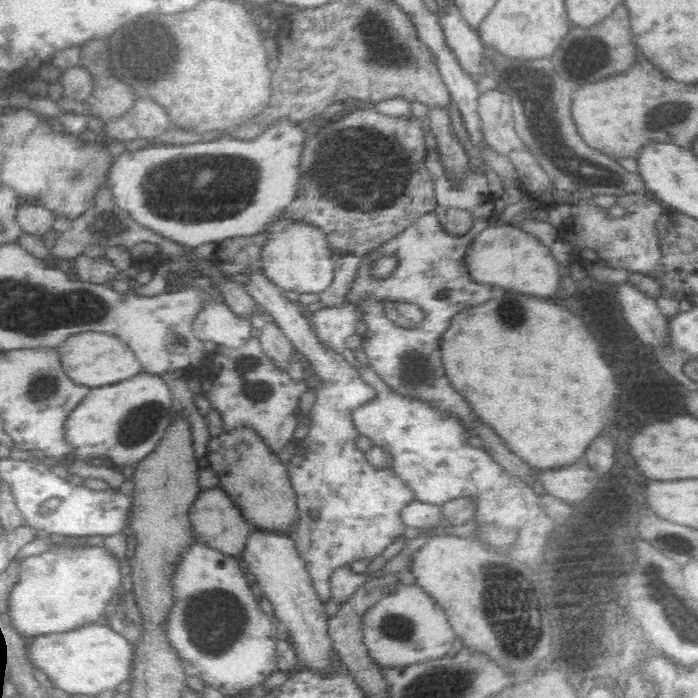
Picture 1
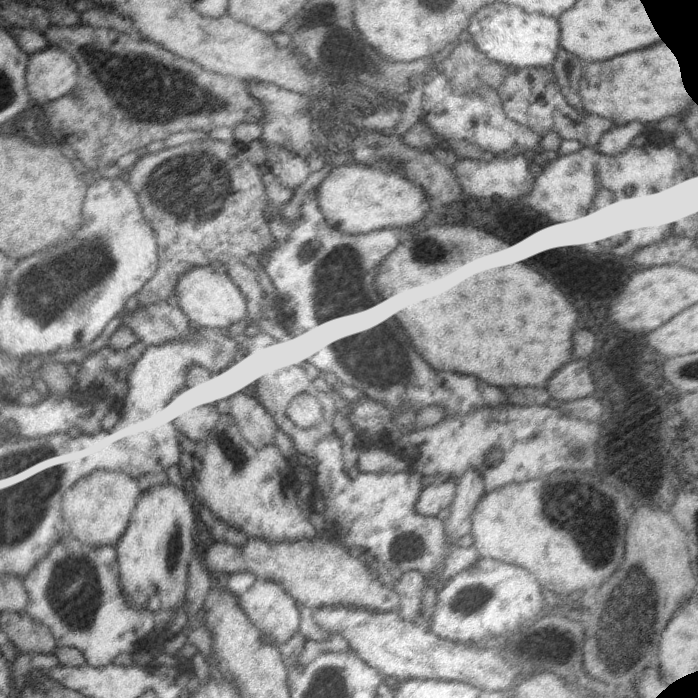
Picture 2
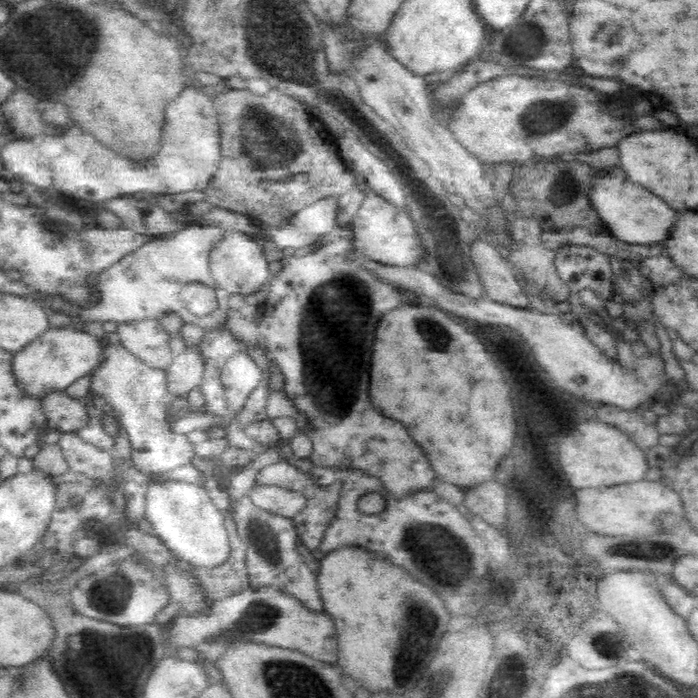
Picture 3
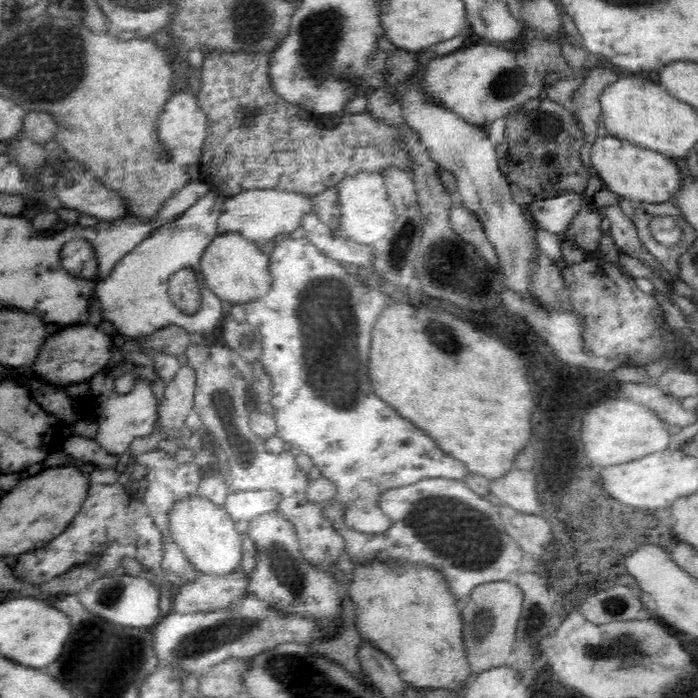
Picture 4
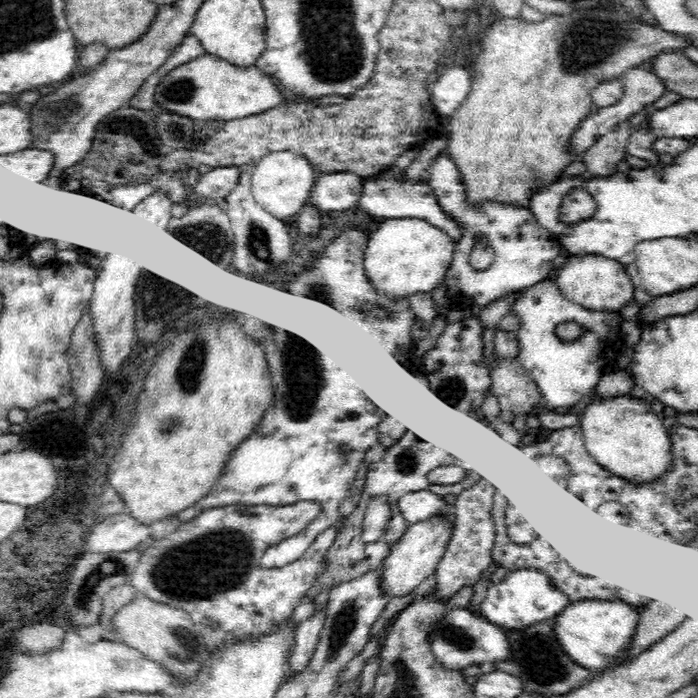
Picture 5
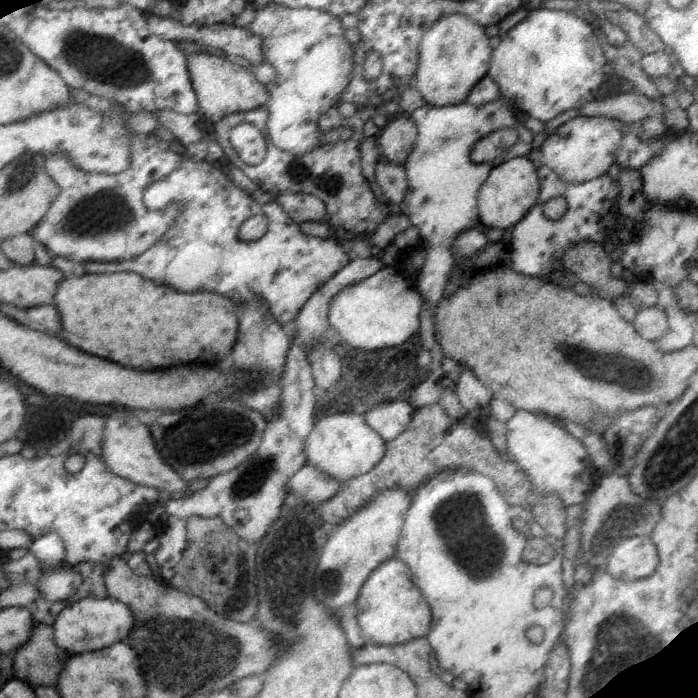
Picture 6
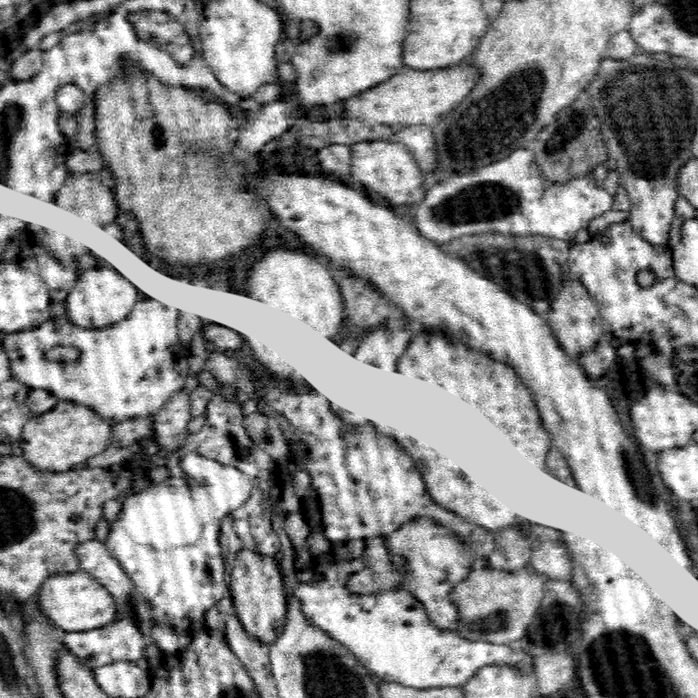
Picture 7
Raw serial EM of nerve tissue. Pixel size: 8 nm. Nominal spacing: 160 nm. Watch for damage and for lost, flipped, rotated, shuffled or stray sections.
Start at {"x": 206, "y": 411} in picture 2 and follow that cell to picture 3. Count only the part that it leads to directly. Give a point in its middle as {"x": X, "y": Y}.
{"x": 145, "y": 337}

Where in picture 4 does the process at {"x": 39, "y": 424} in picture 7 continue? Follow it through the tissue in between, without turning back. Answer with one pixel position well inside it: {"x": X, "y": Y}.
{"x": 29, "y": 517}

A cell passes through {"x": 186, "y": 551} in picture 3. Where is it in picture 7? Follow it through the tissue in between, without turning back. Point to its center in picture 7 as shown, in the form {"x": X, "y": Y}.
{"x": 257, "y": 591}

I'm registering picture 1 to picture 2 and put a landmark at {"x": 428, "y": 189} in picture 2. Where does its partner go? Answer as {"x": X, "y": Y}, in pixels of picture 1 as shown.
{"x": 548, "y": 270}

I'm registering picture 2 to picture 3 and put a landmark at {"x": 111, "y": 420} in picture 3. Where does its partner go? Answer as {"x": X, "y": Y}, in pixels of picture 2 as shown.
{"x": 238, "y": 542}

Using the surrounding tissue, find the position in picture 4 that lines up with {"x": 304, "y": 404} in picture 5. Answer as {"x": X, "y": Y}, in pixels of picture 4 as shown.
{"x": 340, "y": 398}

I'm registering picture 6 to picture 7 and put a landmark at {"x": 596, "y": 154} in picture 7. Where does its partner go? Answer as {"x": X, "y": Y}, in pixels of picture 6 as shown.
{"x": 191, "y": 585}

